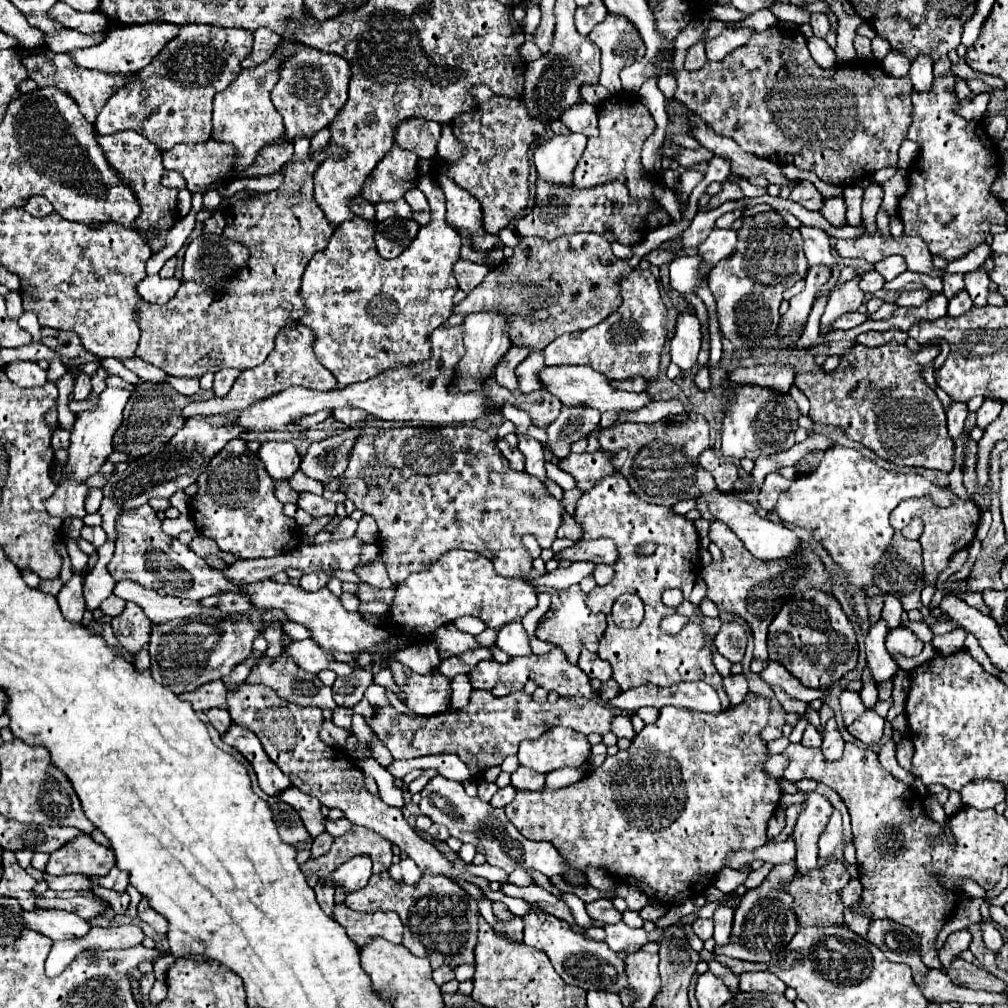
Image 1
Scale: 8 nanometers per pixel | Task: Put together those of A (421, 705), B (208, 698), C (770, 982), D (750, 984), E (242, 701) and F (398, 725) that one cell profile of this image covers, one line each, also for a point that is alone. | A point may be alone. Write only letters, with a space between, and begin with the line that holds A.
A
B
C D
E
F

